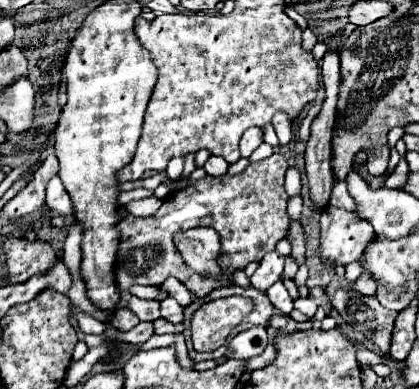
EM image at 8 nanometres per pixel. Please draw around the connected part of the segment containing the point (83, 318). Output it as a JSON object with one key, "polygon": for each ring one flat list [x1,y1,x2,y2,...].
{"polygon":[[71,308,73,314,77,316,77,322,79,322,79,328,85,332,85,334,101,334,105,328,107,328,107,322,99,322,95,318,91,318,89,314,81,314,79,310]]}

